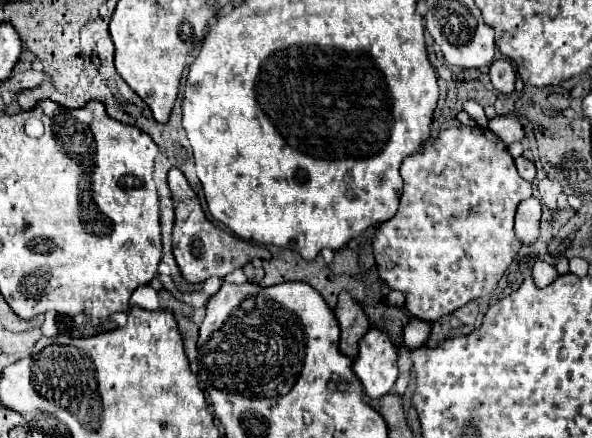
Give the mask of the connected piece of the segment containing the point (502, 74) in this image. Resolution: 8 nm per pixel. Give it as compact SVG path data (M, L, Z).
M498 59L490 65L490 79L492 85L500 91L500 93L512 93L514 91L514 81L516 81L516 73L514 67L508 59Z

